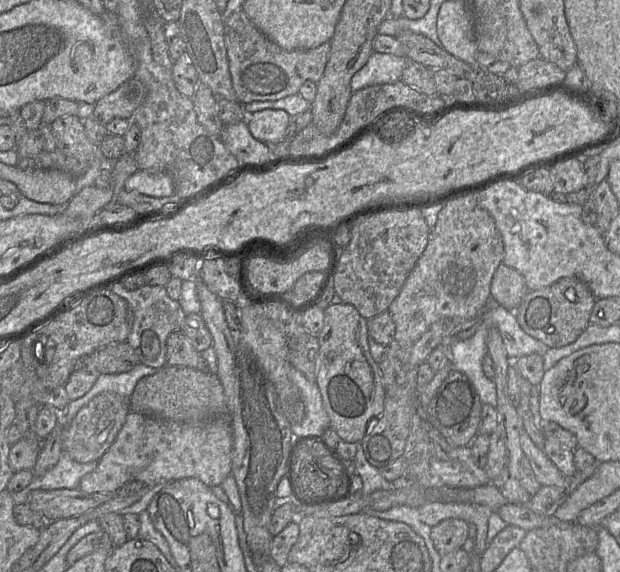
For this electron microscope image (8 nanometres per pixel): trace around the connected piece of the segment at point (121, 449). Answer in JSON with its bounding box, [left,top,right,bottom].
[78,411,232,494]

